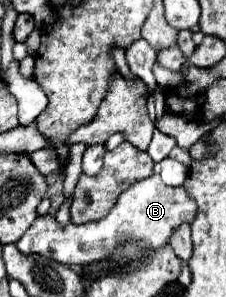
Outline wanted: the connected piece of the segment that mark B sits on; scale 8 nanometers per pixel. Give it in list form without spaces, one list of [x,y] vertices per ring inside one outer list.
[[[159,174],[145,178],[123,192],[115,204],[115,208],[101,220],[89,224],[67,224],[61,228],[53,216],[39,216],[27,234],[17,242],[21,254],[39,254],[51,258],[61,264],[91,264],[97,260],[105,260],[123,240],[137,240],[141,244],[149,244],[153,248],[161,248],[169,244],[173,230],[183,224],[191,224],[197,216],[197,204],[185,192],[185,188],[171,188],[163,184]]]

